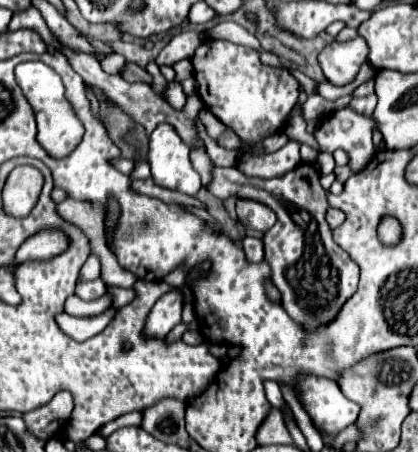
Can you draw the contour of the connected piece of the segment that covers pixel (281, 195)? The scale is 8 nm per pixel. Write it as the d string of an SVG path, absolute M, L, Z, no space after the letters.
M302 163L286 175L272 179L248 179L234 167L224 169L214 165L208 191L220 199L230 195L256 199L276 213L278 221L264 233L262 241L264 261L270 265L274 285L282 293L282 305L306 333L328 327L358 287L358 265L332 239L332 231L326 225L328 191L320 185L320 173L312 163Z

